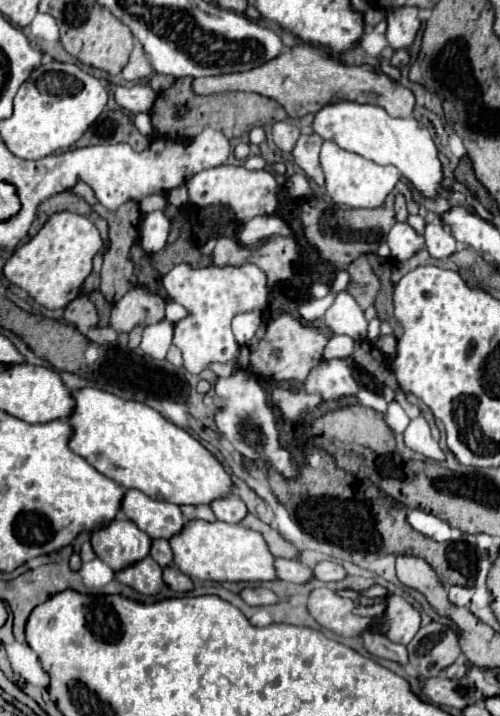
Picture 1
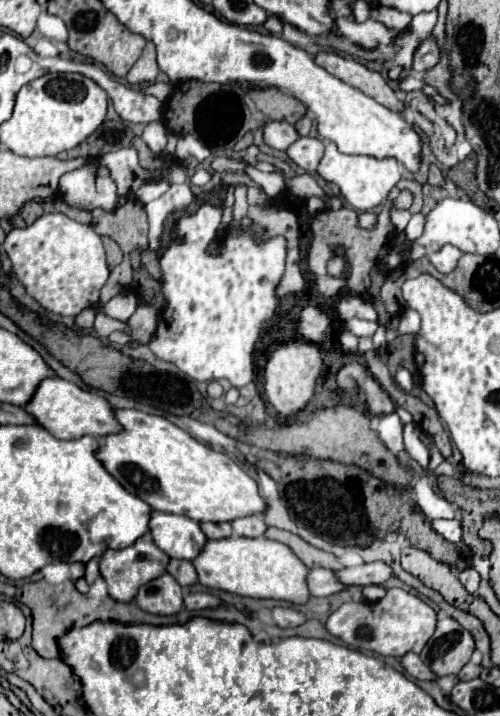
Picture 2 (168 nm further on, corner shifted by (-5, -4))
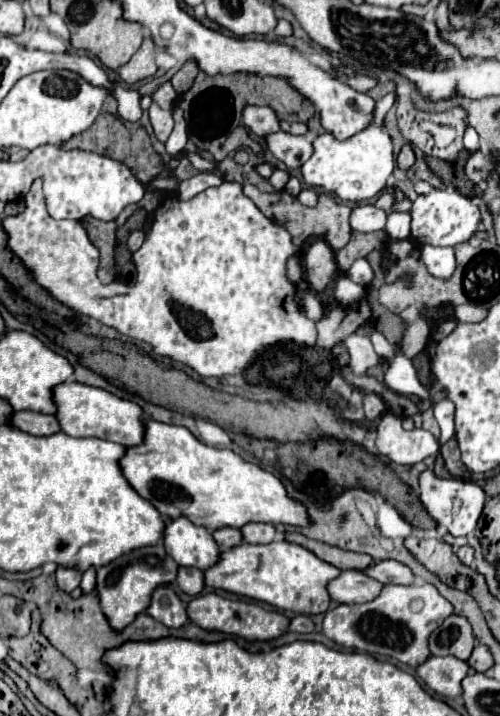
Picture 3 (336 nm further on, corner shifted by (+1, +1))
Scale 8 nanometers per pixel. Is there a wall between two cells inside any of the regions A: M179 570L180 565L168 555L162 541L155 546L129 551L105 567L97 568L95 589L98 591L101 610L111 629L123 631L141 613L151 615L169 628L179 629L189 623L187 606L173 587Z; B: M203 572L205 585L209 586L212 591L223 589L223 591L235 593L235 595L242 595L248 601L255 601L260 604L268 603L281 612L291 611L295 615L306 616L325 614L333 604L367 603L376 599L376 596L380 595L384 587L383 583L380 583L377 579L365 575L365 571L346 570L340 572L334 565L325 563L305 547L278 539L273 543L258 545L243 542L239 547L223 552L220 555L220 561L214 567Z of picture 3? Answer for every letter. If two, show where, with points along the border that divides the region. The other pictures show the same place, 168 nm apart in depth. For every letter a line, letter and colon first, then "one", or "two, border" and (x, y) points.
A: two, border (172, 586), (158, 586), (153, 591), (145, 612)
B: two, border (340, 572), (326, 586), (330, 600), (333, 603)

